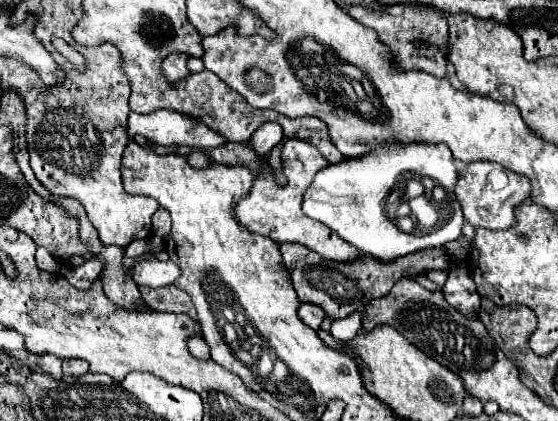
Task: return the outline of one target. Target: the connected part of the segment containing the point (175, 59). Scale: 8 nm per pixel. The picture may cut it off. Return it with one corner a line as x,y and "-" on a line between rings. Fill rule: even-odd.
170,54
170,56
166,56
164,62
162,62
162,72
168,80
174,80
174,82
186,78
190,74
188,54

